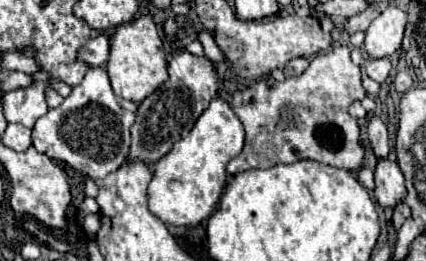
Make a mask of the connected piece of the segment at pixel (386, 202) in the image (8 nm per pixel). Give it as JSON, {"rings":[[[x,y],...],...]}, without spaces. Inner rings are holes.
{"rings":[[[379,158],[375,168],[375,200],[381,208],[395,206],[405,196],[405,184],[397,160]]]}

